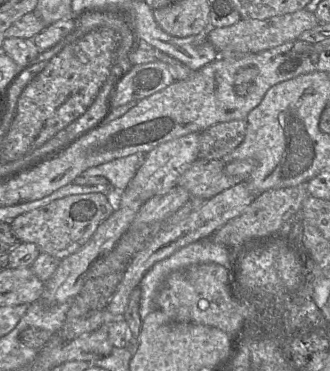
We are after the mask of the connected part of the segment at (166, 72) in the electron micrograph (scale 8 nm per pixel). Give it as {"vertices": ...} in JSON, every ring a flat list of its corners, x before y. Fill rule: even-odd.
{"vertices":[[164,62,134,65,116,83,110,98,110,109,149,97,174,82,170,68]]}

